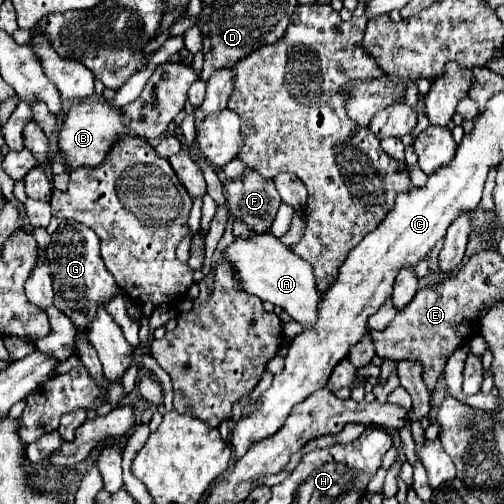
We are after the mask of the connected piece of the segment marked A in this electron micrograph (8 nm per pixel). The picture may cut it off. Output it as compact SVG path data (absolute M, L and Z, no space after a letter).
M256 234L252 238L234 236L234 242L224 250L224 258L232 264L234 280L240 290L260 298L262 302L268 300L274 306L284 308L302 326L316 322L318 318L316 306L322 294L316 290L312 268L306 260L298 258L290 248L286 248L276 236L272 234Z

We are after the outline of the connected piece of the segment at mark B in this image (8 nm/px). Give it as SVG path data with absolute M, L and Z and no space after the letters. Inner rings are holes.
M78 100L70 106L70 110L64 114L60 132L58 132L58 148L62 152L66 172L74 172L78 168L88 166L100 166L106 158L110 146L118 140L120 132L128 132L128 128L120 120L120 110L110 108L104 100Z

